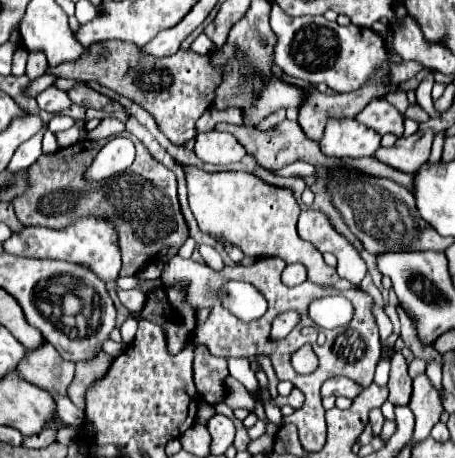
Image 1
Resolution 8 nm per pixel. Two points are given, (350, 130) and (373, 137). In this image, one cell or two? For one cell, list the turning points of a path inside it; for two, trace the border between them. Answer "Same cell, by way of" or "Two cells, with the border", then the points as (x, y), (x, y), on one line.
Same cell, by way of (362, 137)

